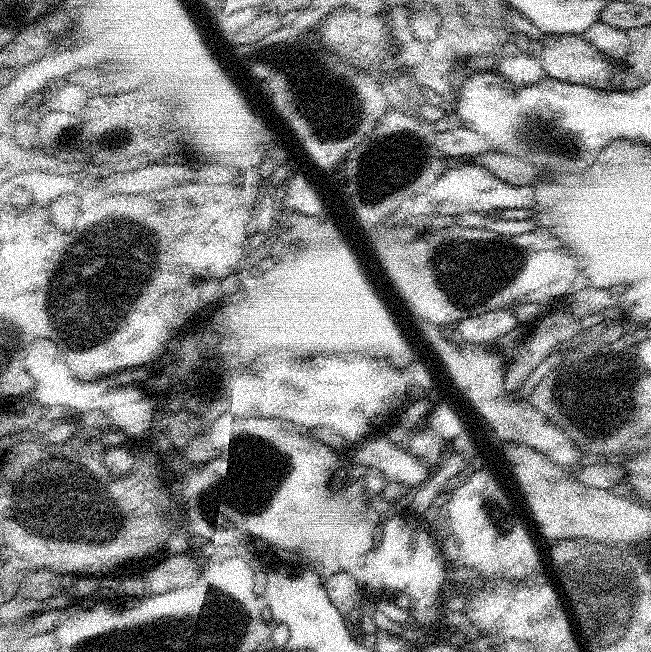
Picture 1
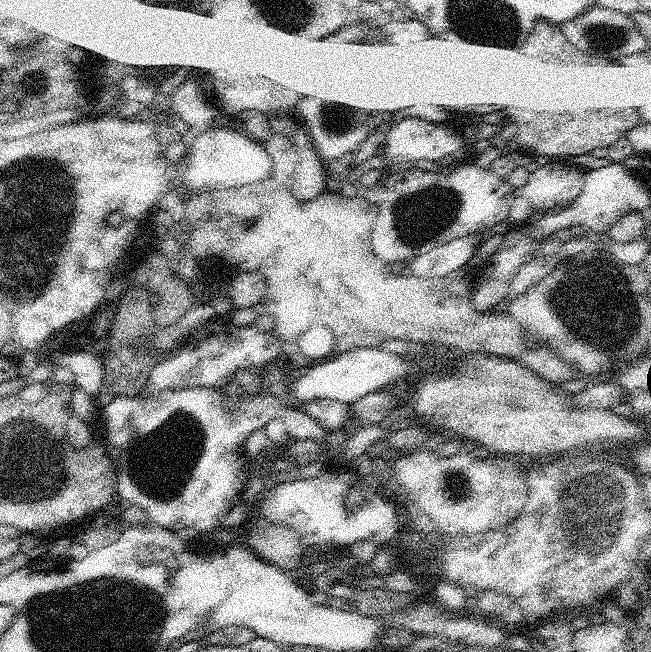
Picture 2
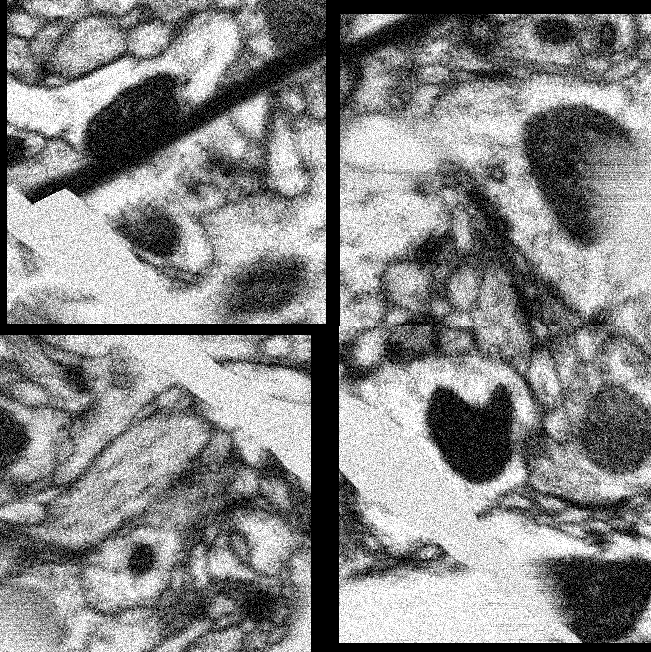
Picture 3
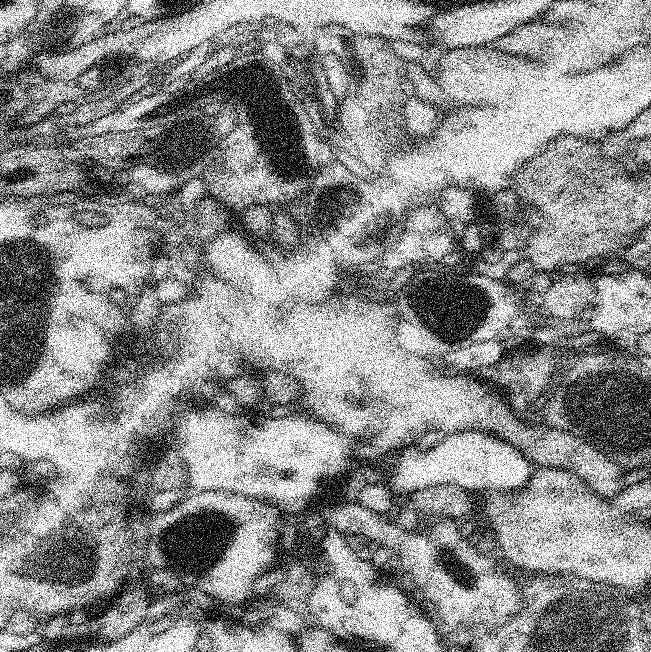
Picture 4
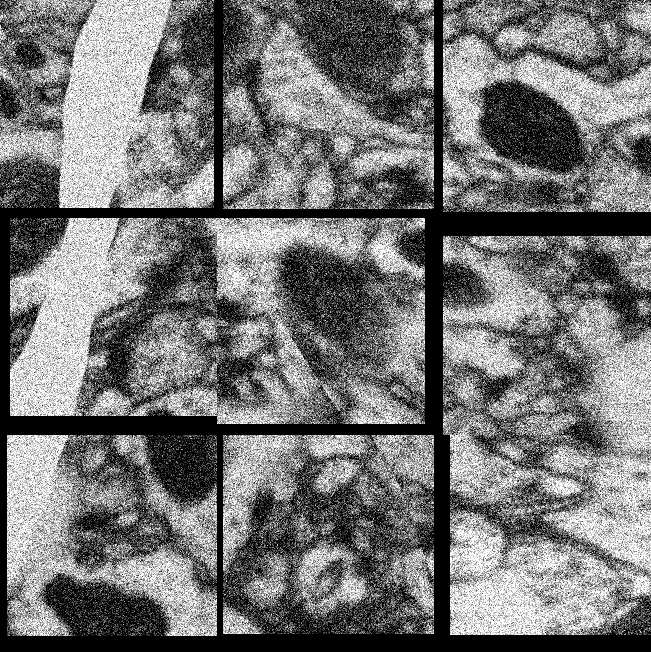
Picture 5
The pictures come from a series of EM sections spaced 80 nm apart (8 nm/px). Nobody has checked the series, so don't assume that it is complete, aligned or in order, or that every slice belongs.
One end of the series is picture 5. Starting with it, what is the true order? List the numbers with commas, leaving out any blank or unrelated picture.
5, 3, 2, 1, 4

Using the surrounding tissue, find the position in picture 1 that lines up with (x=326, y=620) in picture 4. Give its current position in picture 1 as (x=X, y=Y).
(x=351, y=570)

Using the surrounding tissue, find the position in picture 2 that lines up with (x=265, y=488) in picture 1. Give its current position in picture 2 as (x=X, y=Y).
(x=184, y=471)

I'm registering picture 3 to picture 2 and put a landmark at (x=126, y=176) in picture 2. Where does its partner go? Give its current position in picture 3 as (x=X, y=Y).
(x=476, y=137)

